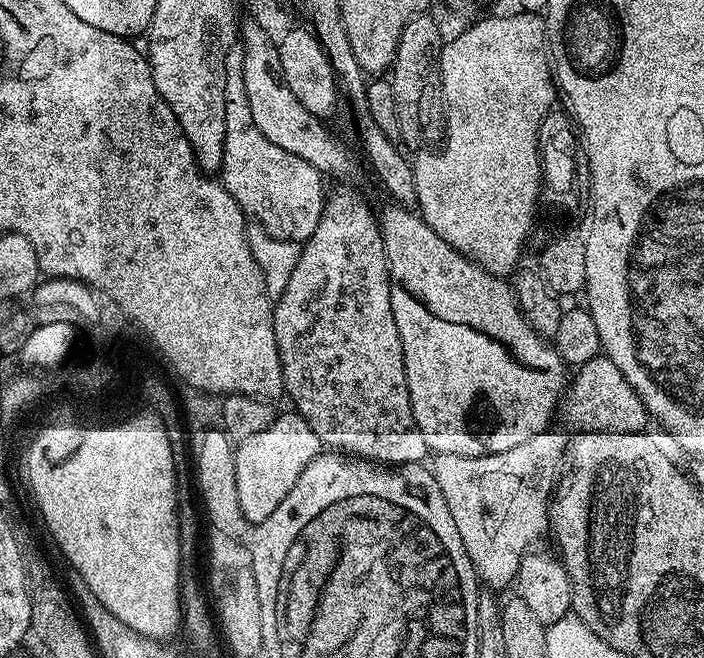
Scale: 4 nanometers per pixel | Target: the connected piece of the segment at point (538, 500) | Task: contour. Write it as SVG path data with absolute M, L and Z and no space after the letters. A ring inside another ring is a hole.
M549 430L534 434L534 438L522 442L522 446L514 446L514 450L502 450L489 456L459 456L442 452L435 457L436 461L431 461L430 467L438 482L438 490L442 490L446 506L450 506L458 534L462 534L462 546L466 546L466 554L476 567L477 577L483 583L485 580L489 589L504 588L511 580L513 583L520 571L522 558L535 545L532 543L542 539L544 532L546 536L549 531L548 505L562 468L568 441L567 435Z

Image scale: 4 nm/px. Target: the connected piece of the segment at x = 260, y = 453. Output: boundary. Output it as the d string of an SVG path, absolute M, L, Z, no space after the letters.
M295 410L277 415L276 421L266 430L254 434L250 438L239 441L235 445L237 466L238 501L242 514L254 524L260 524L294 490L294 482L306 470L306 466L316 456L321 455L322 445L318 434L310 430L307 422Z

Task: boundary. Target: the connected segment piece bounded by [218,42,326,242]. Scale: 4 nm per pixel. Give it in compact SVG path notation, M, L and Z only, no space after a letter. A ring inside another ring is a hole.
M237 42L230 50L230 54L226 54L226 138L224 139L224 157L220 163L218 173L219 179L222 181L226 191L238 202L238 206L244 211L245 217L251 218L257 224L261 224L274 238L293 242L306 241L310 238L310 234L314 234L314 230L318 230L318 222L322 218L326 207L326 199L324 200L325 177L317 168L310 166L310 162L302 162L302 158L298 158L298 154L290 154L286 150L282 150L282 146L274 146L274 142L270 142L270 138L266 138L262 134L262 130L258 130L258 126L254 126L254 118L250 118L250 106L246 102L246 82L242 80L243 62L244 46L243 43Z

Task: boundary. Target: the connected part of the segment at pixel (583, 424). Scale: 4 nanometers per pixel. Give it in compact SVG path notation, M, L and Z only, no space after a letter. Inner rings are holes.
M603 354L575 369L562 397L562 416L563 412L576 430L643 432L650 424L642 398L638 398L630 382L626 382L622 370L618 370L618 366L614 366L614 362Z

